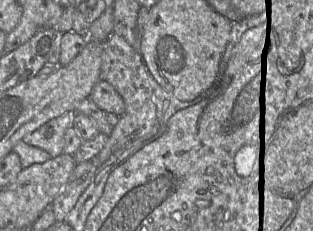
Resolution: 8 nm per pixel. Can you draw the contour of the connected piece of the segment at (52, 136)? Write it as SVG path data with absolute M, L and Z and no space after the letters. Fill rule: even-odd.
M68 111L49 120L35 131L26 134L22 141L48 152L52 158L61 155L64 153L64 134L72 127L74 113L75 111Z

